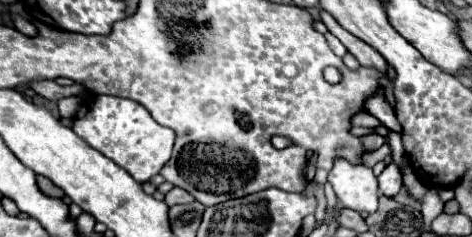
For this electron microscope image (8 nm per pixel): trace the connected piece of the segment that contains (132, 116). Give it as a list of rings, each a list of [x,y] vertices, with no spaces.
[[[87,96],[73,118],[73,130],[89,146],[111,158],[117,166],[125,168],[137,182],[149,182],[151,176],[159,174],[161,166],[173,150],[173,130],[153,122],[151,114],[139,102],[117,98],[117,96]]]

